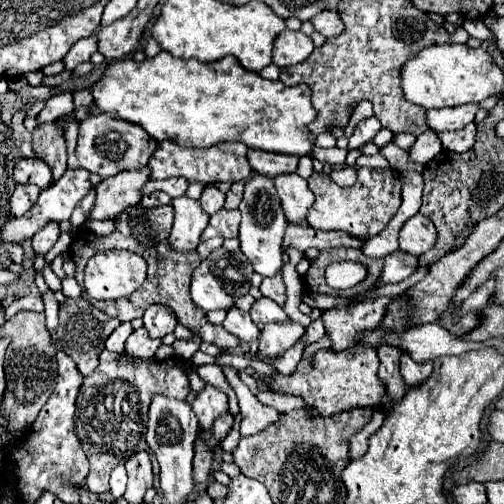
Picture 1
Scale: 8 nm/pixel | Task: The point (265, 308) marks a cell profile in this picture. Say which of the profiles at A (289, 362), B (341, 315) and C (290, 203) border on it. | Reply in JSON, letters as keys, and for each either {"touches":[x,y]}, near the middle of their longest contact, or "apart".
{"A":"apart","B":"apart","C":"apart"}

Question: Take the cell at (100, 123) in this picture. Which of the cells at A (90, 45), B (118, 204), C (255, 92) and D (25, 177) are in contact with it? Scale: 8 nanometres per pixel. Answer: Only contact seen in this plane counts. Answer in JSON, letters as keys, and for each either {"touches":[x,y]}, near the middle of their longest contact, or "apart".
{"A":"apart","B":{"touches":[124,170]},"C":{"touches":[131,122]},"D":"apart"}

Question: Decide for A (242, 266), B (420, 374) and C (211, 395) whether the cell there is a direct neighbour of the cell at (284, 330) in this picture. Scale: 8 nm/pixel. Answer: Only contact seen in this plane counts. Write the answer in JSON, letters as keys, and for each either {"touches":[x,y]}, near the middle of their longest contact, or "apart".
{"A":"apart","B":"apart","C":"apart"}

